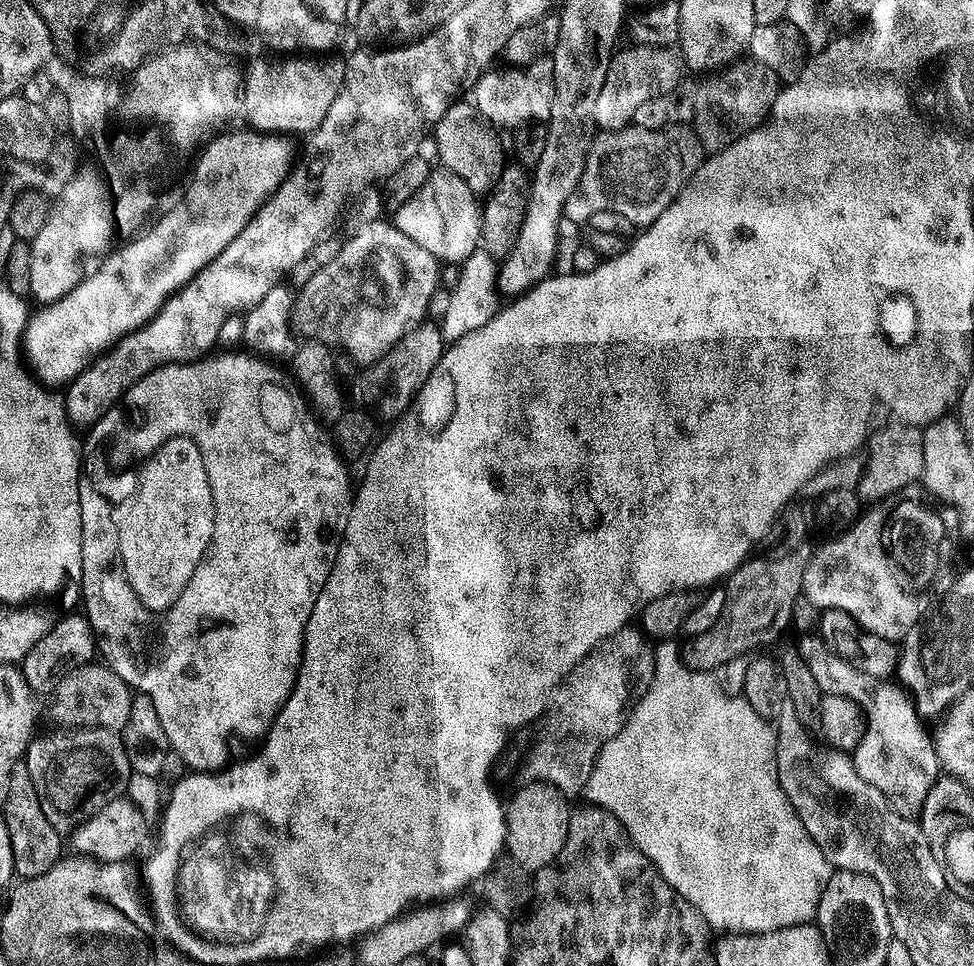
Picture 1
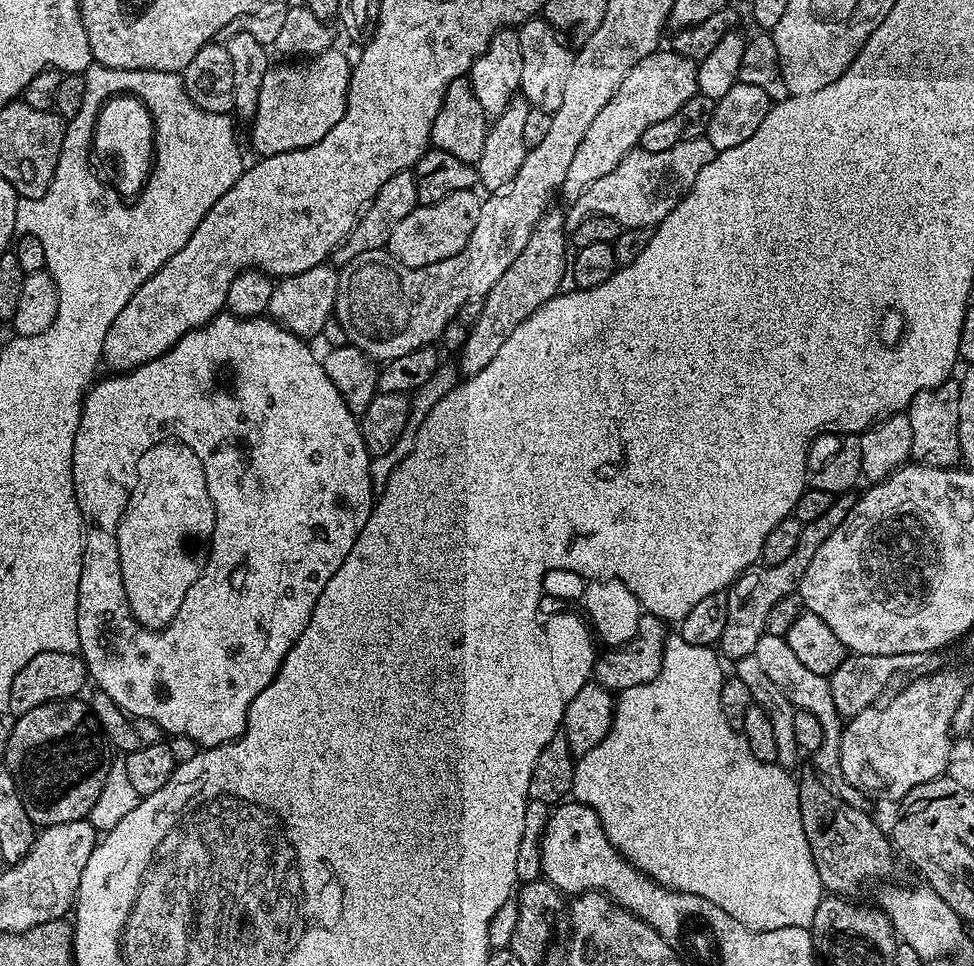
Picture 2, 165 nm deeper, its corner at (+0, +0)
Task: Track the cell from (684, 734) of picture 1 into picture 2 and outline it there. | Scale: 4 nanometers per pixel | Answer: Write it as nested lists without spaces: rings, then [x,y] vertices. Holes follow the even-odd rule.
[[[678,634],[669,635],[664,647],[662,670],[650,682],[625,688],[615,697],[612,725],[608,733],[592,750],[586,750],[586,754],[576,760],[570,796],[575,803],[590,806],[590,810],[598,814],[612,845],[633,866],[645,872],[663,888],[698,894],[698,898],[706,898],[714,902],[714,906],[722,906],[722,910],[726,910],[730,918],[738,918],[738,922],[742,922],[742,926],[750,930],[765,932],[782,930],[786,926],[808,928],[825,890],[820,885],[818,870],[814,866],[810,842],[806,842],[806,830],[802,828],[802,810],[798,810],[798,783],[792,776],[793,773],[781,768],[779,763],[767,764],[759,761],[748,749],[744,736],[732,728],[730,722],[726,722],[720,709],[720,686],[726,679],[726,672],[720,669],[720,664],[722,665],[721,657],[712,648],[690,646],[690,642],[686,642]]]

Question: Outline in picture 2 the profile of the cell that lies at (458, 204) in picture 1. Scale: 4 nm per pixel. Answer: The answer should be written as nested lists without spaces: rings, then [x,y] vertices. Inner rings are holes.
[[[475,191],[455,192],[442,198],[442,202],[420,204],[413,212],[406,214],[398,226],[394,226],[394,234],[390,234],[386,245],[387,251],[398,262],[411,268],[430,266],[458,254],[458,250],[466,246],[474,230],[474,222],[478,222],[481,197],[476,195]]]

